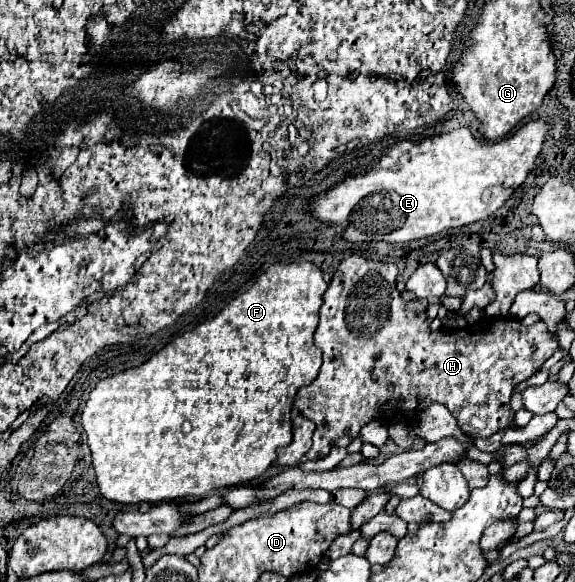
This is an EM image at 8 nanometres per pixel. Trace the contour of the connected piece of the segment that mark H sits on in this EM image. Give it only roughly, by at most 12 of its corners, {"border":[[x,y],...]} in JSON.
{"border":[[346,257],[294,407],[306,459],[376,407],[446,401],[460,429],[516,427],[514,387],[558,349],[544,321],[432,331],[398,267]]}

